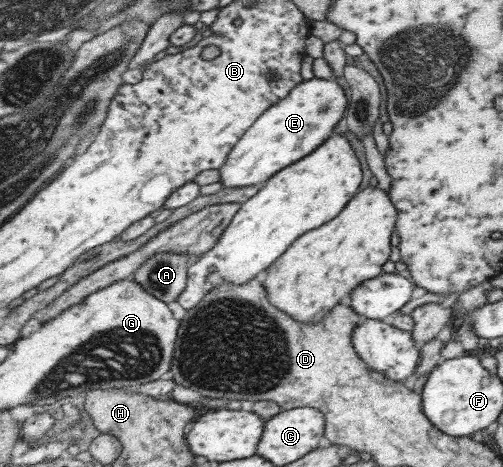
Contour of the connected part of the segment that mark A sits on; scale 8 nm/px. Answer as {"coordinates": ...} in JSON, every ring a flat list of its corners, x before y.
{"coordinates":[[158,252,156,256,148,258,133,276,150,294,170,304,174,300,178,301,182,292,185,292,191,262,192,258,188,254]]}

